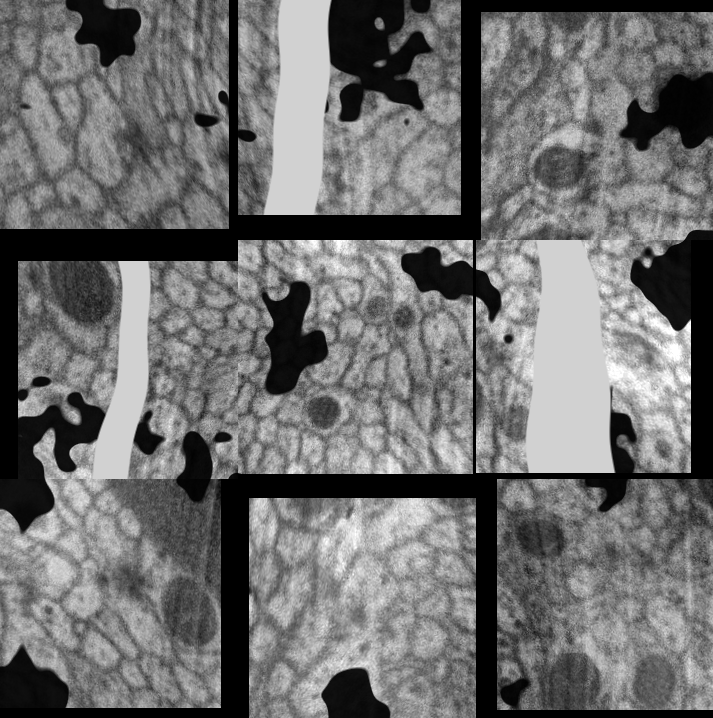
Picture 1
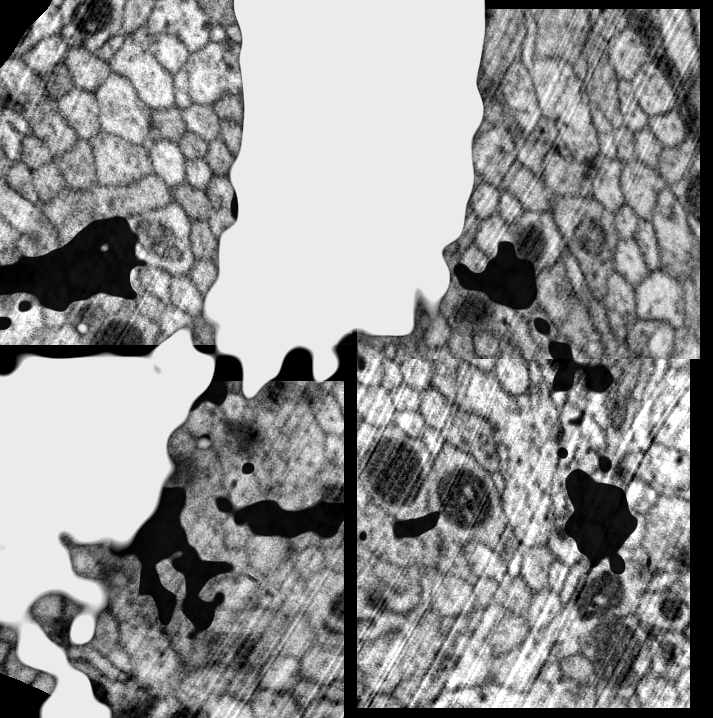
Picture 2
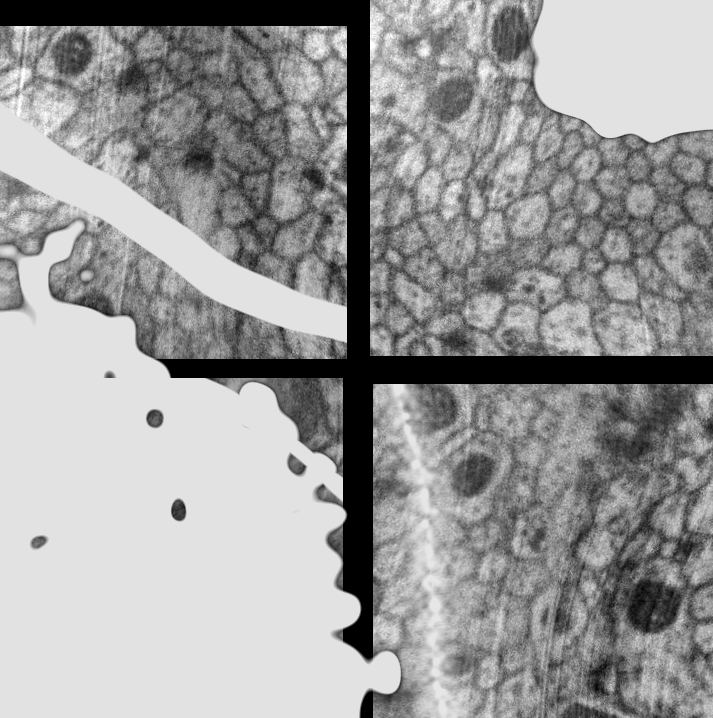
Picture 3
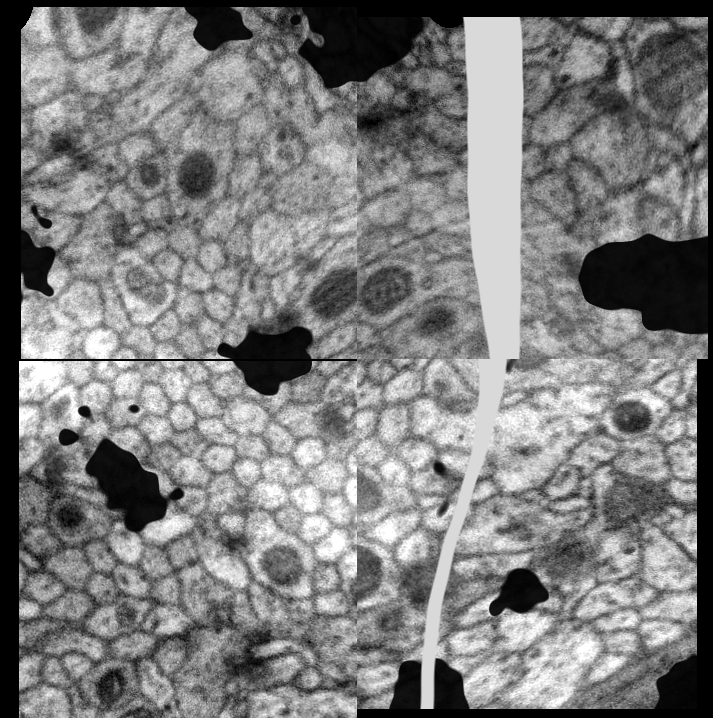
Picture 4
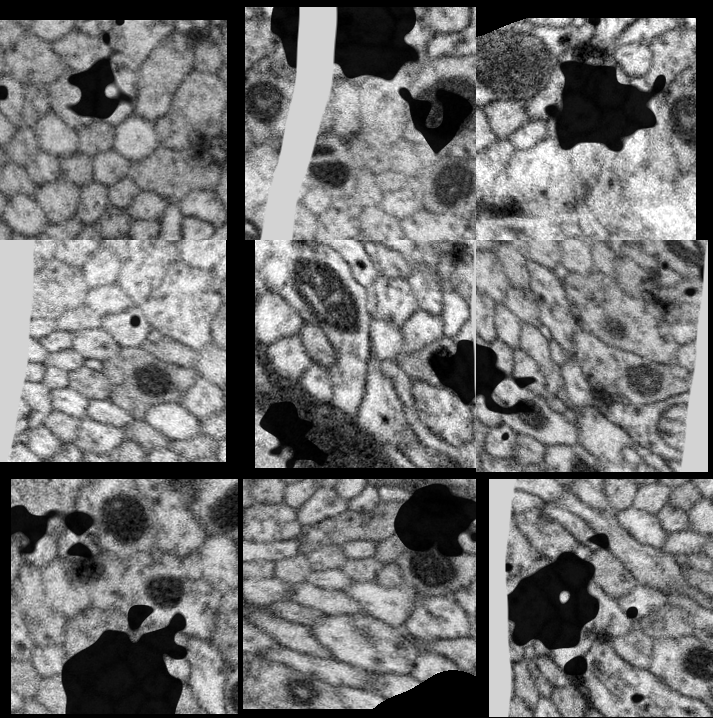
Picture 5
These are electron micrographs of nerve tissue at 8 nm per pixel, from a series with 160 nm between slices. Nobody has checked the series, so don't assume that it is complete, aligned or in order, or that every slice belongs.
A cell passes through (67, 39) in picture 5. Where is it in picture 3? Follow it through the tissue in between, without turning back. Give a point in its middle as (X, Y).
(400, 597)

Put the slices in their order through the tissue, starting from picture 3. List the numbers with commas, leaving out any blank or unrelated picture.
3, 4, 2, 1, 5

